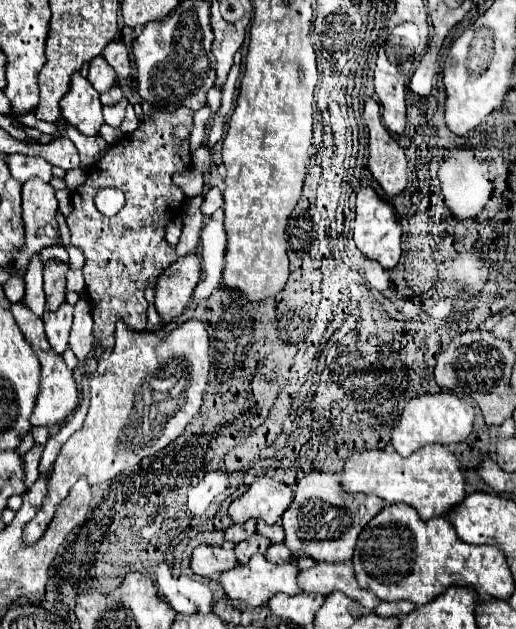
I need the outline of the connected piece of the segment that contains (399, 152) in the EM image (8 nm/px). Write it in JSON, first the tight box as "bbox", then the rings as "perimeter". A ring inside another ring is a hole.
{"bbox":[363,100,407,198],"perimeter":[[[367,100],[363,116],[369,128],[369,170],[385,194],[393,198],[407,186],[405,152],[385,128],[375,100]]]}

